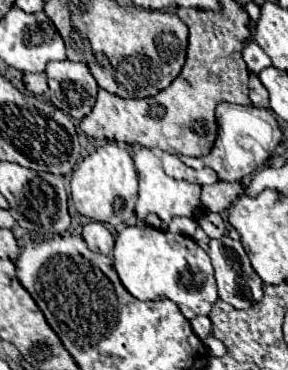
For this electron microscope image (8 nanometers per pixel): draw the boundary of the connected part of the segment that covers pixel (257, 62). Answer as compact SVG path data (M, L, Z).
M250 41L250 43L246 45L246 49L244 49L244 61L248 63L248 69L250 69L254 75L258 75L262 69L266 69L266 67L272 65L270 57L260 49L260 45L258 45L256 41Z

